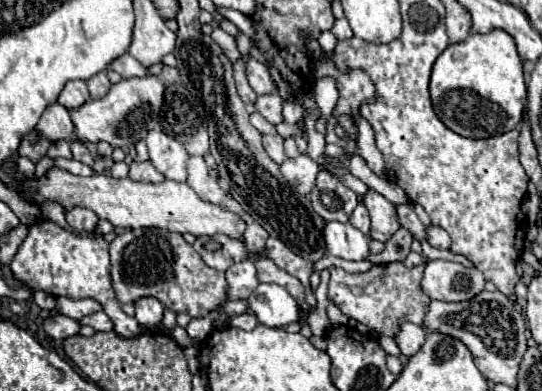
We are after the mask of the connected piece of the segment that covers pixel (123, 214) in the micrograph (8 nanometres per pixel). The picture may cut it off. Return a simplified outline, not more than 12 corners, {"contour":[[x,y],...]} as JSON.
{"contour":[[50,169],[36,203],[82,205],[114,227],[244,241],[246,221],[186,183]]}

